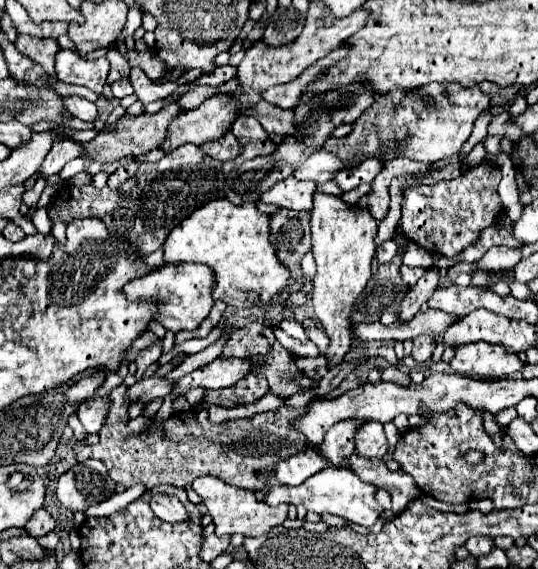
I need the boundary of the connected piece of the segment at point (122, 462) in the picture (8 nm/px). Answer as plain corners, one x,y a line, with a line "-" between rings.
247,375
235,387
219,389
219,391
205,391
201,405
191,407
181,413
173,413
169,419
161,421
157,427
135,433
129,429
129,405
125,403
127,385
119,385
111,391
111,409
105,427
99,431
99,443
75,443
73,451
77,461
99,459
105,463
109,477
115,483
125,487
133,487
135,483
145,483
147,489
155,485
175,485
175,487
189,487
195,477
211,475
221,477
225,483
261,491
267,487
267,481
259,477
259,473
269,473
277,465
277,459
287,459
297,451
307,449
305,435
297,435
289,423
297,419
297,415
305,415
305,407
279,407
277,411
257,413
245,419
233,419
223,423
209,421
209,405
221,407
239,407
247,403
255,403
267,391
267,379
263,375

